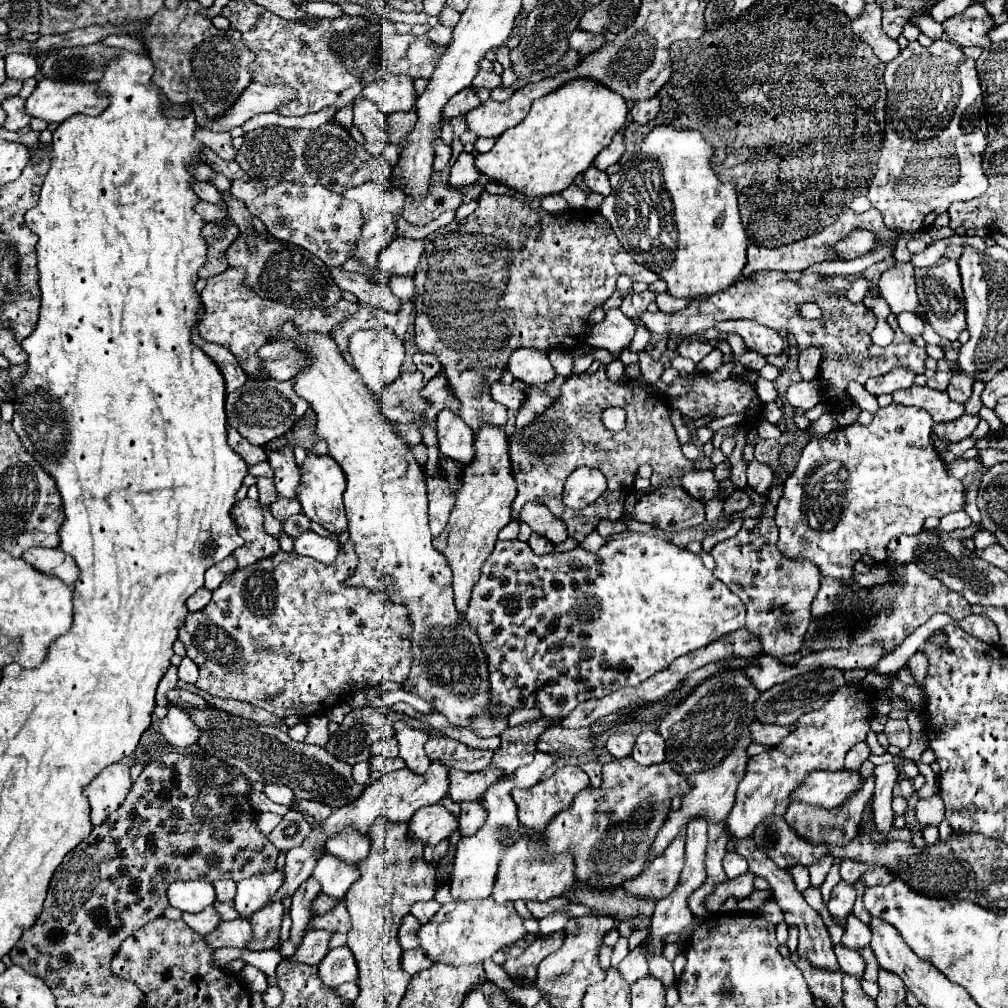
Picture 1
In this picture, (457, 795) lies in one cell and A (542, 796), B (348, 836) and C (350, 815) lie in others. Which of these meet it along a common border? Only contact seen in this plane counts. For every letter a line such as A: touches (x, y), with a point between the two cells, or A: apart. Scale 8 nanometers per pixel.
A: apart
B: apart
C: touches (448, 782)

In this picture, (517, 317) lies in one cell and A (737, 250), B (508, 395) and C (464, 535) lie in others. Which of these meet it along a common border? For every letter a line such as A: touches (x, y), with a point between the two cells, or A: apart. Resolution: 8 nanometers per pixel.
A: touches (625, 247)
B: touches (497, 400)
C: touches (490, 423)

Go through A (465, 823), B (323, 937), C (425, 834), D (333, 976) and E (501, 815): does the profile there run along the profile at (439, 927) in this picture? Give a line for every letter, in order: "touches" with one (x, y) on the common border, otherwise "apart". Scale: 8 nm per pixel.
A: apart
B: apart
C: apart
D: apart
E: touches (471, 899)

